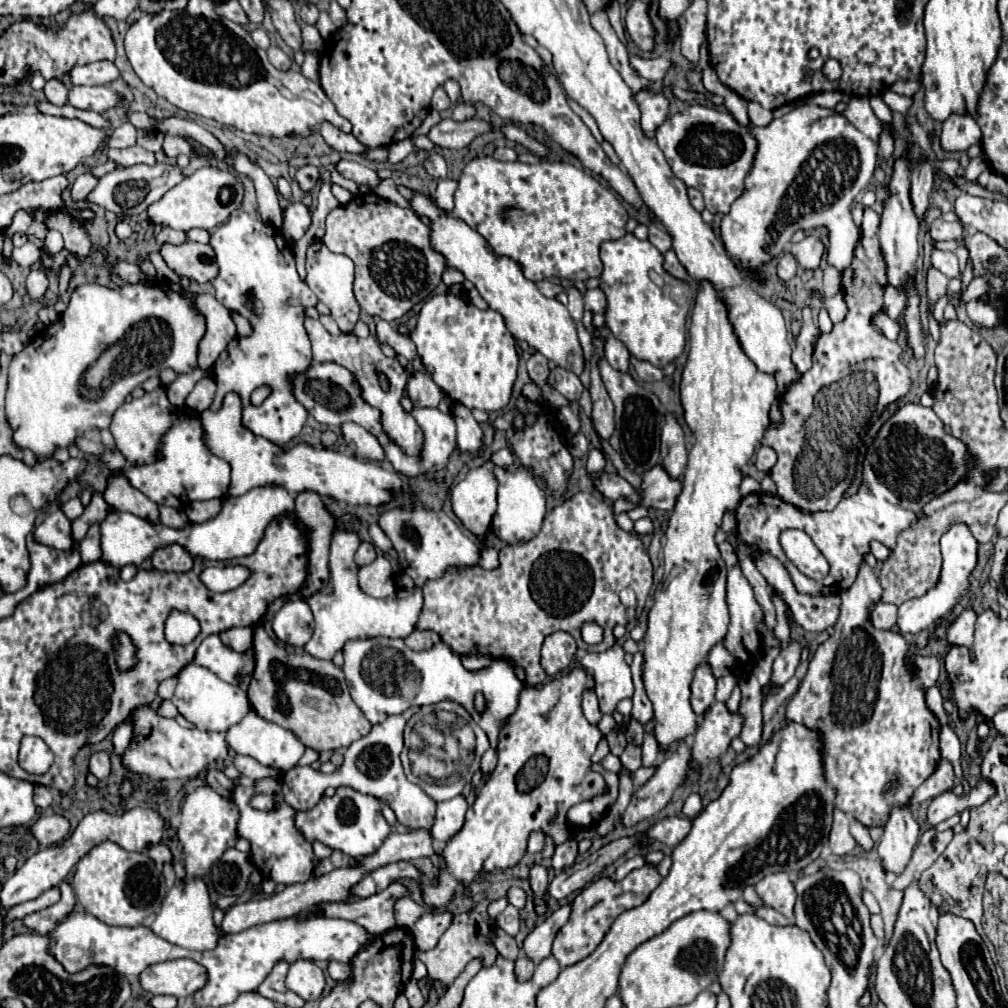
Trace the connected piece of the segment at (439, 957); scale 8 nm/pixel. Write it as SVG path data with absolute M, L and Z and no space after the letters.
M468 911L468 913L462 913L462 915L454 915L450 927L446 929L446 933L440 937L438 945L430 951L418 951L416 949L416 959L424 961L426 969L428 969L428 975L432 979L438 979L442 981L444 985L450 985L458 975L460 971L466 967L466 963L474 957L482 957L484 965L492 965L492 961L496 961L498 953L492 945L492 929L488 925L488 921L476 913L476 911Z

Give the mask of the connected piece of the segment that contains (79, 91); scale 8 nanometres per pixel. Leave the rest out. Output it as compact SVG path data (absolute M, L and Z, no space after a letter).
M102 85L102 87L70 87L68 103L78 109L106 113L108 109L122 105L122 95L106 85Z

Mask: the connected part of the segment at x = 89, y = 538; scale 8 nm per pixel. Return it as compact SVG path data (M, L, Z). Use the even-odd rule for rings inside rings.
M92 525L86 533L86 537L78 543L78 551L82 557L82 563L100 561L100 525Z

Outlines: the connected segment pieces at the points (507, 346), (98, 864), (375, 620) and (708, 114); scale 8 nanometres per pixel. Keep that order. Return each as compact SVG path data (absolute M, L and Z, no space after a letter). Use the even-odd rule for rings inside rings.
M452 293L434 295L420 309L410 339L416 343L422 365L434 383L456 403L462 403L468 409L498 411L510 401L518 353L514 349L516 341L508 333L500 313L492 309L482 311Z
M104 841L92 847L78 861L72 887L82 909L106 925L138 927L146 917L158 913L162 903L160 897L162 873L156 869L156 863L152 861L152 879L150 879L150 857L146 853L126 851L112 841ZM128 877L130 877L130 885L128 885ZM128 887L130 887L130 895L126 893Z
M334 531L332 543L330 543L330 579L334 585L332 595L316 593L306 597L306 603L310 605L314 613L314 635L306 643L306 653L310 653L316 659L332 659L336 651L344 647L350 639L366 639L366 637L390 637L390 639L404 639L414 631L414 625L422 611L422 589L414 587L412 591L402 591L392 597L376 599L366 595L358 587L358 567L354 563L354 553L360 545L360 539L356 533L346 531Z
M690 105L682 113L666 119L656 131L658 147L662 149L672 173L688 187L704 195L710 213L728 213L732 201L744 191L744 177L752 167L756 139L728 111L716 111L704 105Z

